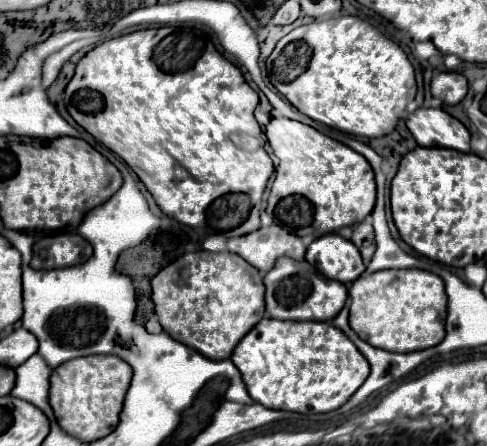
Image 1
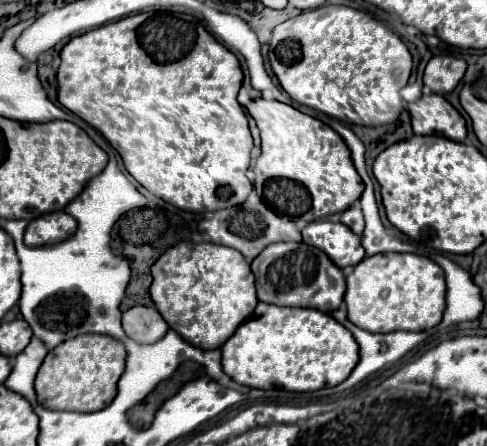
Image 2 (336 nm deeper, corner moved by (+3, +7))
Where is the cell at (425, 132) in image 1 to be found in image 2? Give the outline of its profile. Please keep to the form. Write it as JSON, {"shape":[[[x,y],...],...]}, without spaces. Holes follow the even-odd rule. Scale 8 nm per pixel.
{"shape":[[[423,95],[409,105],[409,113],[417,135],[435,133],[453,141],[465,141],[467,137],[465,119],[441,95]]]}

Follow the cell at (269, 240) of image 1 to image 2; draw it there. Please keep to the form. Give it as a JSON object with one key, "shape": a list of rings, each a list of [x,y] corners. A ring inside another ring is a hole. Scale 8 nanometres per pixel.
{"shape":[[[253,189],[245,205],[217,211],[217,213],[213,213],[213,217],[209,221],[201,221],[201,231],[207,233],[213,243],[237,249],[251,263],[257,257],[257,253],[261,253],[261,249],[265,249],[265,245],[271,245],[271,243],[279,241],[301,242],[302,230],[307,224],[302,217],[299,217],[299,219],[289,219],[289,217],[277,215],[267,205],[263,197],[259,196],[255,189]]]}

